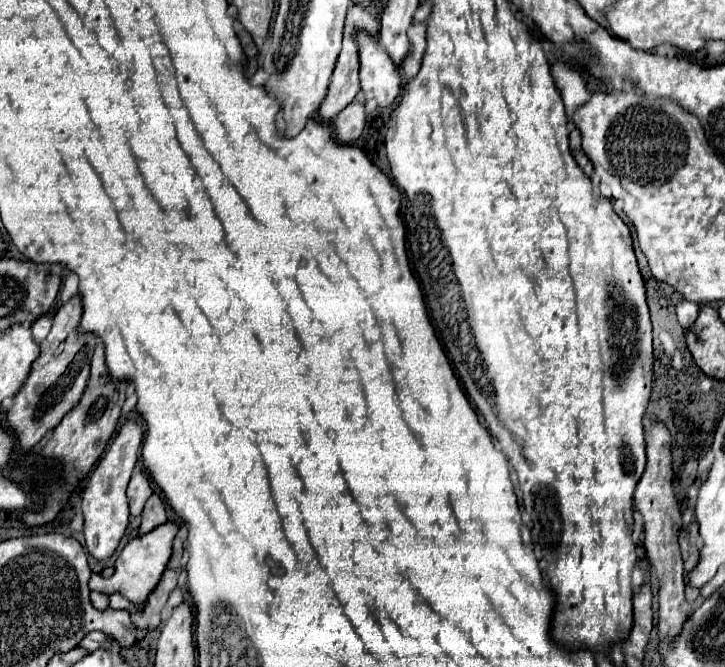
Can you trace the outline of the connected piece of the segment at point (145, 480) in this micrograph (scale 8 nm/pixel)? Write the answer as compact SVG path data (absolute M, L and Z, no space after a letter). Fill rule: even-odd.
M138 471L132 475L128 485L128 501L130 501L130 515L140 515L144 503L152 495L152 483L146 471Z

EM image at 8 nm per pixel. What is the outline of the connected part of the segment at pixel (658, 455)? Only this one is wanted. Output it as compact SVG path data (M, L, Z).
M652 423L646 433L646 469L636 485L634 491L634 507L644 517L644 547L648 559L654 563L654 569L660 579L660 591L658 591L658 633L664 635L676 635L680 631L680 625L686 621L686 613L680 609L684 603L684 565L680 557L678 547L678 533L682 531L682 519L680 519L680 505L672 489L672 439L668 429L662 423Z

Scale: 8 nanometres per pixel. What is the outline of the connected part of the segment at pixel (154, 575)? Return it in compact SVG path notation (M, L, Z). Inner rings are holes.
M166 521L166 523L158 525L156 529L152 529L150 533L144 533L144 535L138 535L138 537L130 539L126 543L126 547L122 549L122 553L118 555L118 559L116 559L114 575L108 577L108 579L104 579L100 575L92 575L90 589L96 589L96 591L106 593L106 595L120 593L132 605L142 607L148 601L148 595L152 595L152 591L158 587L158 583L162 579L162 573L164 573L164 569L168 565L168 559L172 555L172 541L174 541L178 529L180 527L176 523Z

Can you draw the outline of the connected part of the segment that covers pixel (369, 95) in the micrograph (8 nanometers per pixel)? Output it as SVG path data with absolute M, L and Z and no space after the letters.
M356 31L360 59L360 85L366 101L374 99L378 107L390 107L400 97L400 75L388 53L368 31Z

